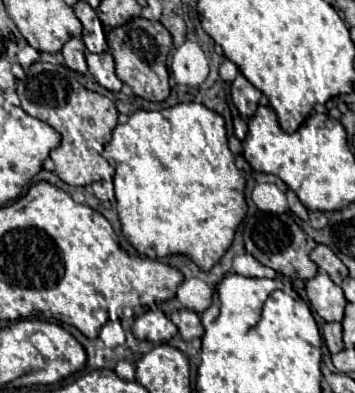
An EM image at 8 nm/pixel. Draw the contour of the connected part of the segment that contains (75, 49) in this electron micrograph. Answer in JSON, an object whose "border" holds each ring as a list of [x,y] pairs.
{"border":[[[71,38],[71,40],[63,46],[63,50],[61,50],[61,54],[63,54],[63,58],[65,58],[65,64],[67,64],[71,70],[79,72],[79,74],[85,74],[85,72],[87,72],[85,50],[87,50],[87,48],[85,48],[85,44],[83,44],[81,38]]]}

